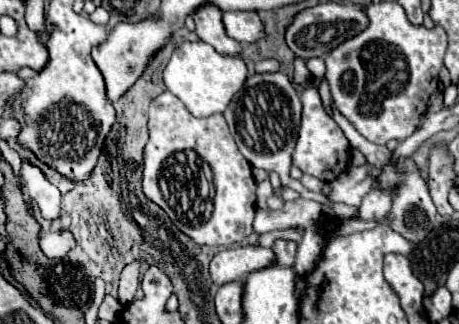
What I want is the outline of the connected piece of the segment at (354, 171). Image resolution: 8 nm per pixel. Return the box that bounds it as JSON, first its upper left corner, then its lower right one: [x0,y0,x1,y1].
[326,166,376,206]

